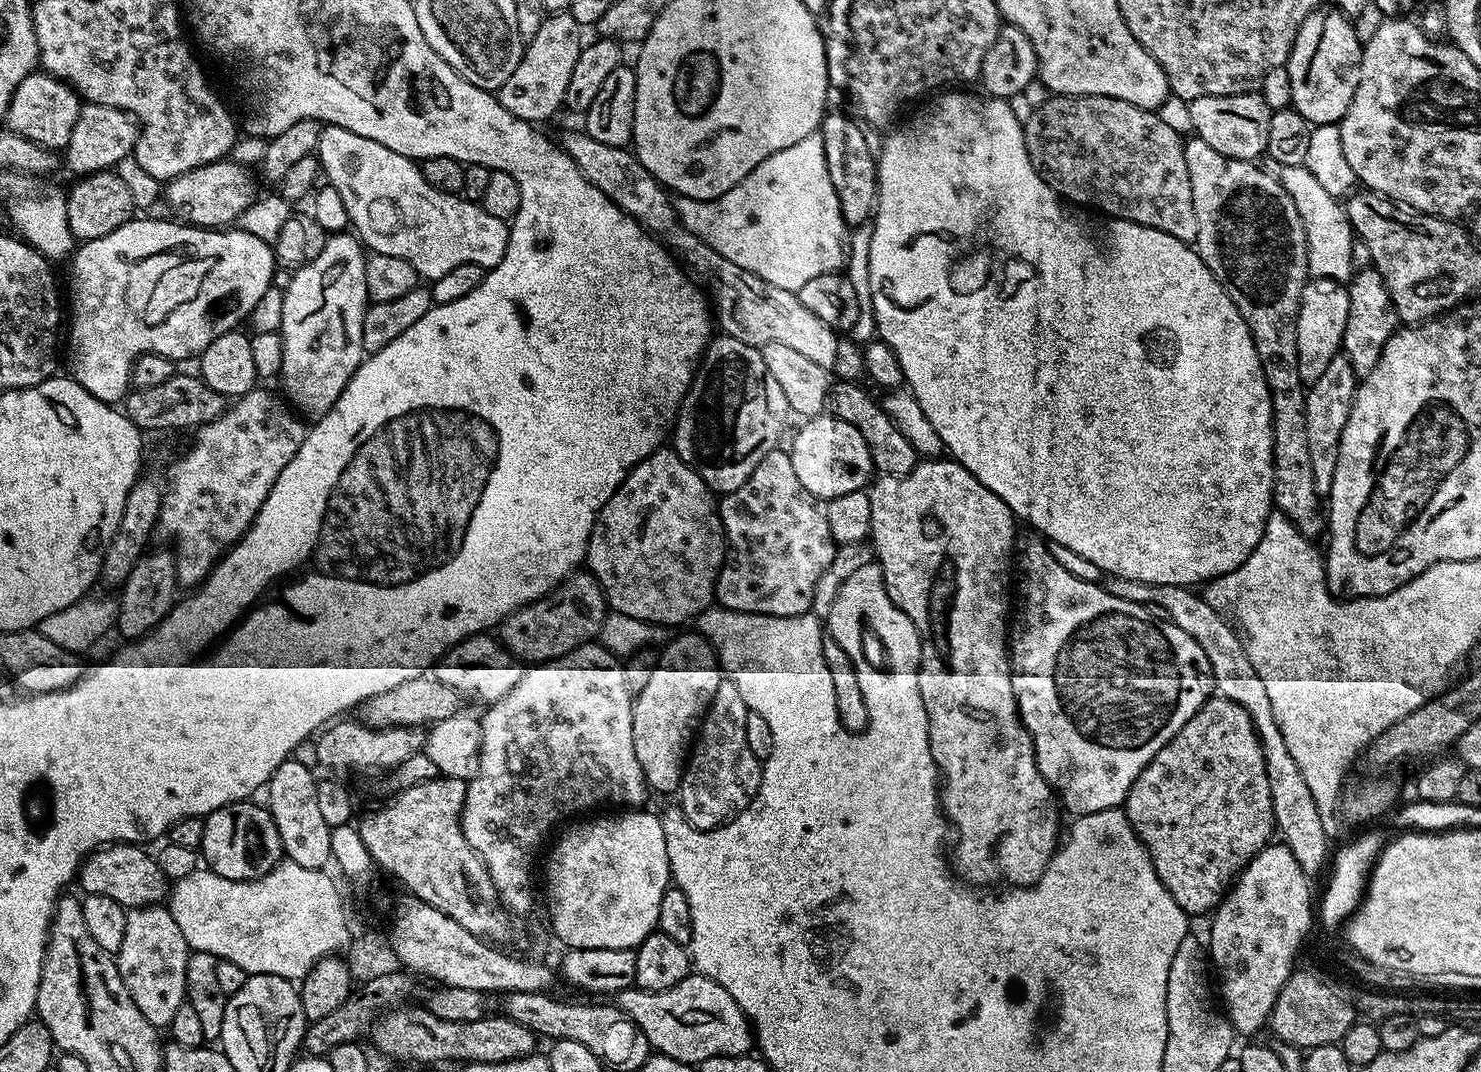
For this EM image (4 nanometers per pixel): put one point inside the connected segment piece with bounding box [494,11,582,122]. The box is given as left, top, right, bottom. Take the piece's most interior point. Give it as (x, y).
(538, 88)

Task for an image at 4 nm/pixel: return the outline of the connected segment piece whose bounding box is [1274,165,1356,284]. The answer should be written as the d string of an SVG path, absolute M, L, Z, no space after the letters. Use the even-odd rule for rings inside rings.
M1304 165L1280 166L1275 169L1274 175L1293 198L1299 217L1302 218L1307 238L1309 275L1315 279L1347 283L1354 274L1352 252L1356 242L1347 211L1339 199L1330 195L1326 188L1318 182L1318 178L1314 177L1314 174L1310 174Z

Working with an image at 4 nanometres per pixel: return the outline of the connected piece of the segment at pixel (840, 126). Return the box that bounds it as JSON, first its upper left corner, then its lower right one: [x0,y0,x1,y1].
[819,111,880,230]

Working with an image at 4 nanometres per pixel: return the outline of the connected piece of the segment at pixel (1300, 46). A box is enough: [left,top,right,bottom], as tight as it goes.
[1286,6,1364,125]

